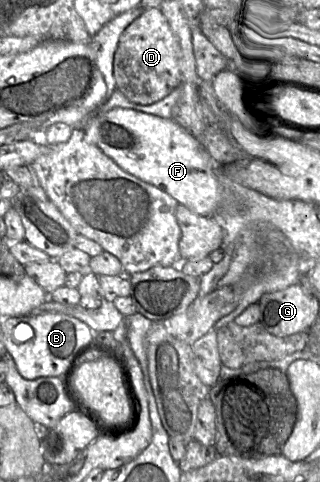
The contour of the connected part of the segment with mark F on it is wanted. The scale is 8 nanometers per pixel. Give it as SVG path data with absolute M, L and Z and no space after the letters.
M113 108L85 124L87 141L97 145L119 167L159 188L192 212L213 217L223 199L223 173L207 149L172 118Z

